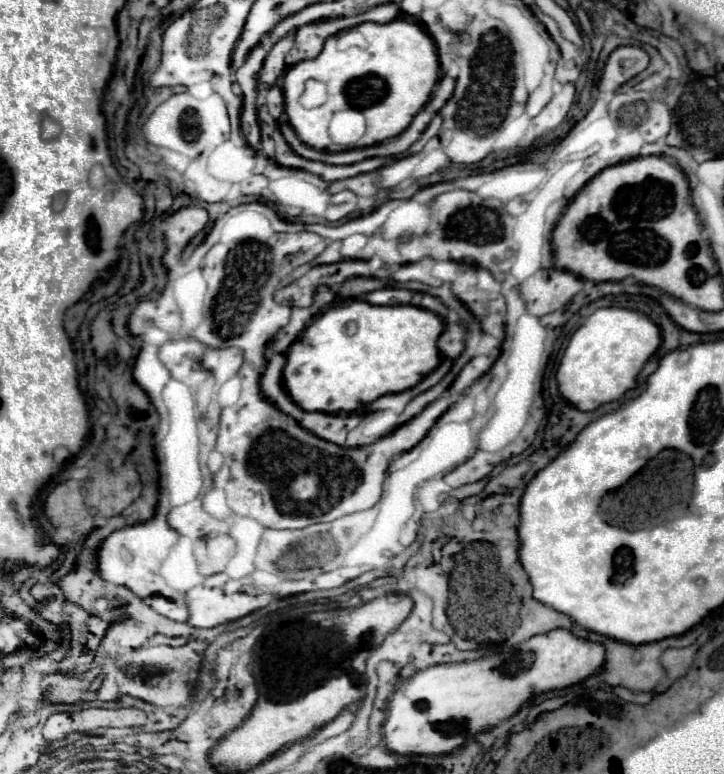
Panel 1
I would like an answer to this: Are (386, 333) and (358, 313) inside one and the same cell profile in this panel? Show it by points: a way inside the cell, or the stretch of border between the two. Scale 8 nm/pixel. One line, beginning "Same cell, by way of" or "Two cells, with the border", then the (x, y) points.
Same cell, by way of (373, 320)

